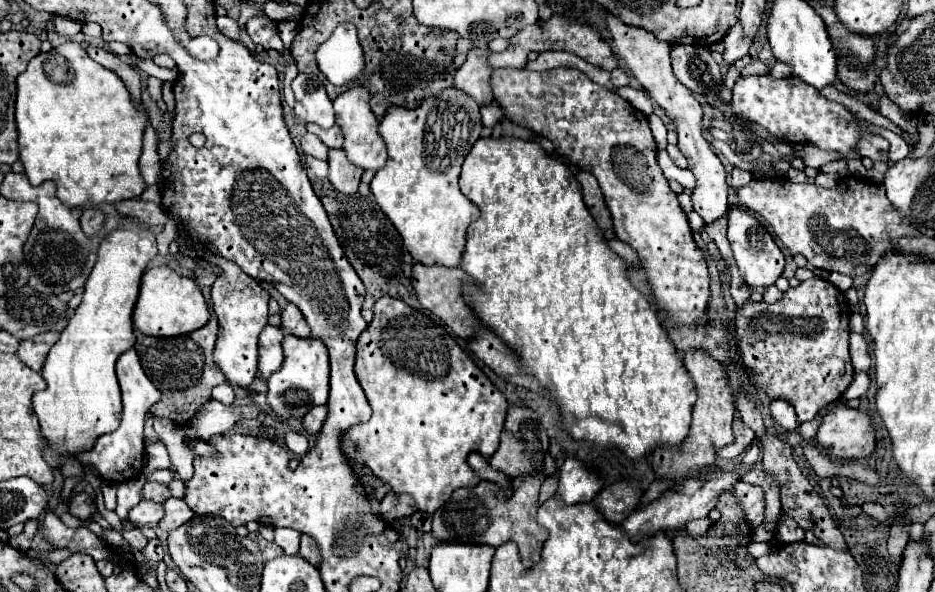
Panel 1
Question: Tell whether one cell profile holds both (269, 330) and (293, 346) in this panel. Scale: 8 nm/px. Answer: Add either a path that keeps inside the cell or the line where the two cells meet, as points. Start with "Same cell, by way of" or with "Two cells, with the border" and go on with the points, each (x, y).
Two cells, with the border (266, 381), (268, 380), (268, 377), (271, 376), (272, 373), (275, 373), (282, 366), (284, 354), (282, 351), (281, 344), (285, 335)

